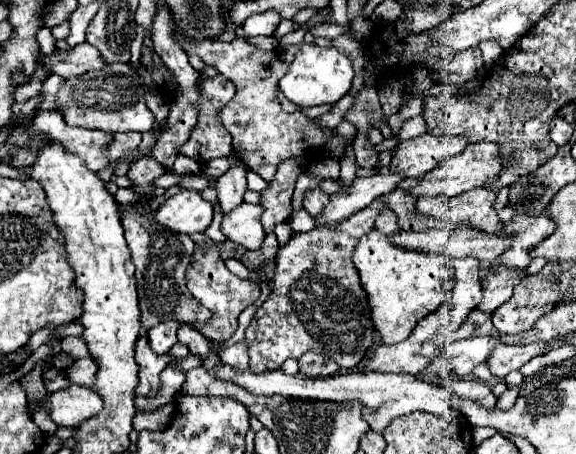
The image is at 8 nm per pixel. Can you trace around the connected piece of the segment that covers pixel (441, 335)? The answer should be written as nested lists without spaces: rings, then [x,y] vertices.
[[[466,257],[466,259],[452,259],[452,269],[454,269],[454,287],[450,291],[450,297],[440,305],[440,311],[430,313],[424,317],[424,321],[418,321],[416,329],[412,335],[396,345],[380,345],[372,359],[366,361],[364,371],[390,371],[390,373],[410,373],[410,375],[420,375],[426,365],[436,359],[442,349],[446,347],[446,339],[466,321],[470,311],[476,309],[476,305],[482,301],[482,287],[480,287],[480,261]]]

